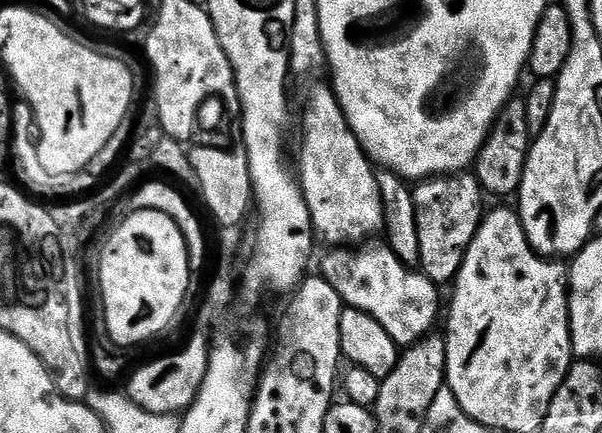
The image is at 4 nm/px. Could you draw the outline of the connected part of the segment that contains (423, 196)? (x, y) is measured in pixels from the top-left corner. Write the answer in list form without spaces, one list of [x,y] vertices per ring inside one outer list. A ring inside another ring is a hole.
[[[460,172],[420,181],[413,193],[419,237],[419,266],[427,278],[436,284],[450,283],[459,273],[465,252],[483,221],[485,191],[474,173]]]

